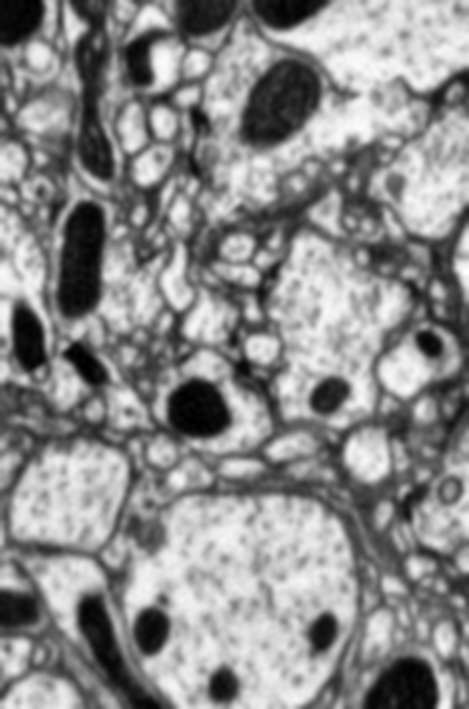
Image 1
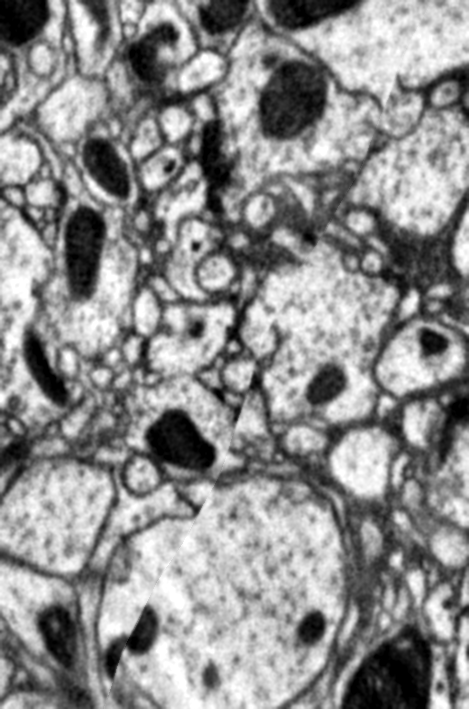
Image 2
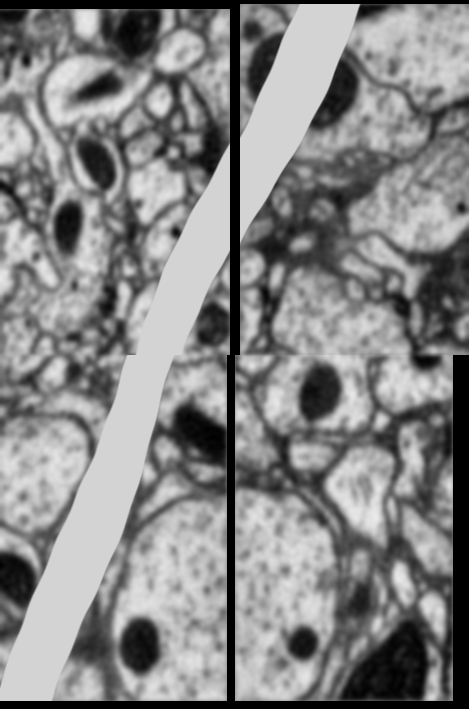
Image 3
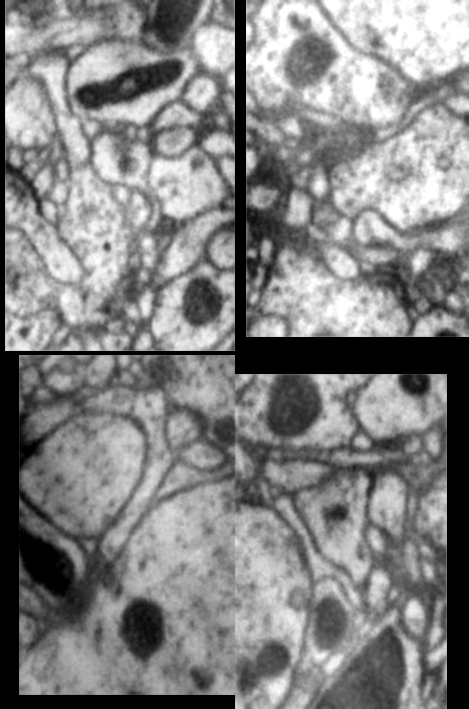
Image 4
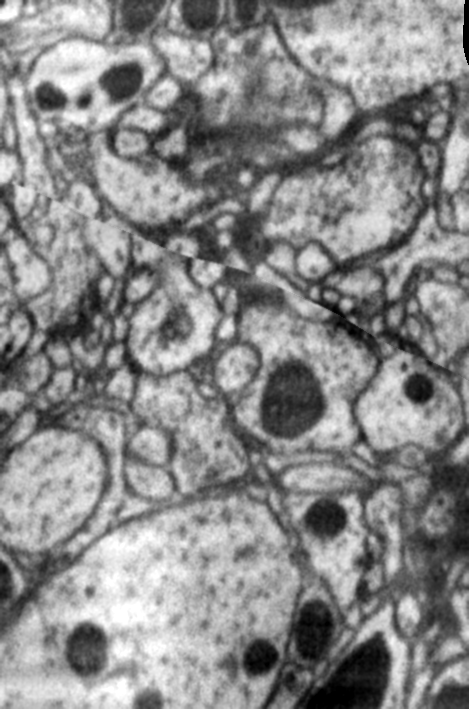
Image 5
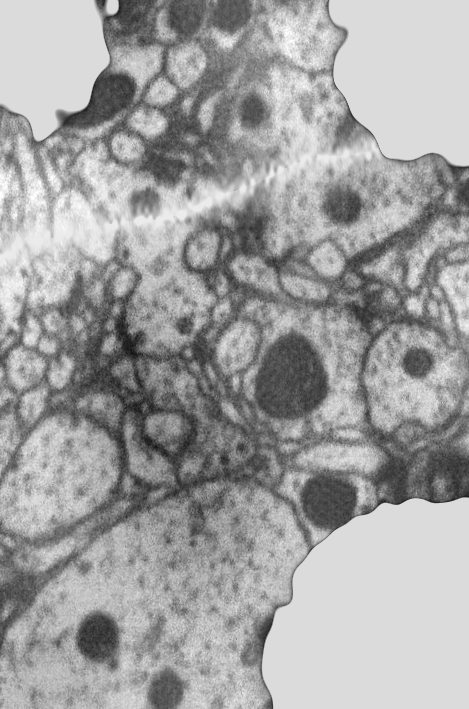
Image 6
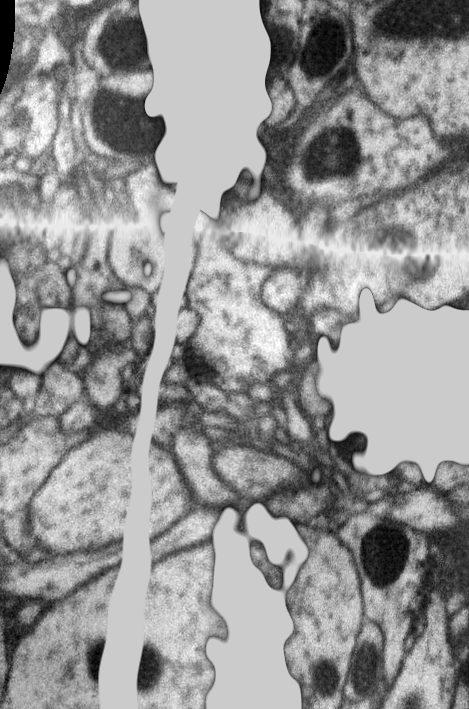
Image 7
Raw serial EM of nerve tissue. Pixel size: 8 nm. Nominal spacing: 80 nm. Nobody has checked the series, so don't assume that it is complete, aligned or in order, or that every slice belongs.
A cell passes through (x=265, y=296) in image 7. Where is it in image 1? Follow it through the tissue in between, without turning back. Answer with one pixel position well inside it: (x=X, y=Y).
(x=235, y=247)

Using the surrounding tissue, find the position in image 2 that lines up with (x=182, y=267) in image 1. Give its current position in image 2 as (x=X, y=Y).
(x=158, y=295)

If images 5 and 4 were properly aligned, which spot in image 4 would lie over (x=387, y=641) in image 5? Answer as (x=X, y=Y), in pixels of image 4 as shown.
(x=397, y=635)

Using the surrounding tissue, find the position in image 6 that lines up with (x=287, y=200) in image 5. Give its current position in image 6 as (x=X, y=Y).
(x=302, y=192)

